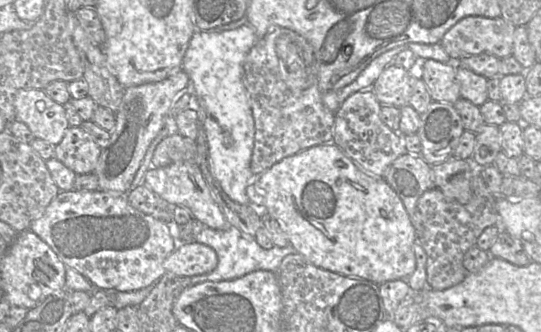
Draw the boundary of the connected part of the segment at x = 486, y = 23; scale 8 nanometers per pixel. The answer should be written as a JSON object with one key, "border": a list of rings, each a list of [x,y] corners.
{"border":[[[467,16],[450,28],[441,46],[454,59],[487,53],[499,59],[511,56],[516,26],[499,18]]]}

